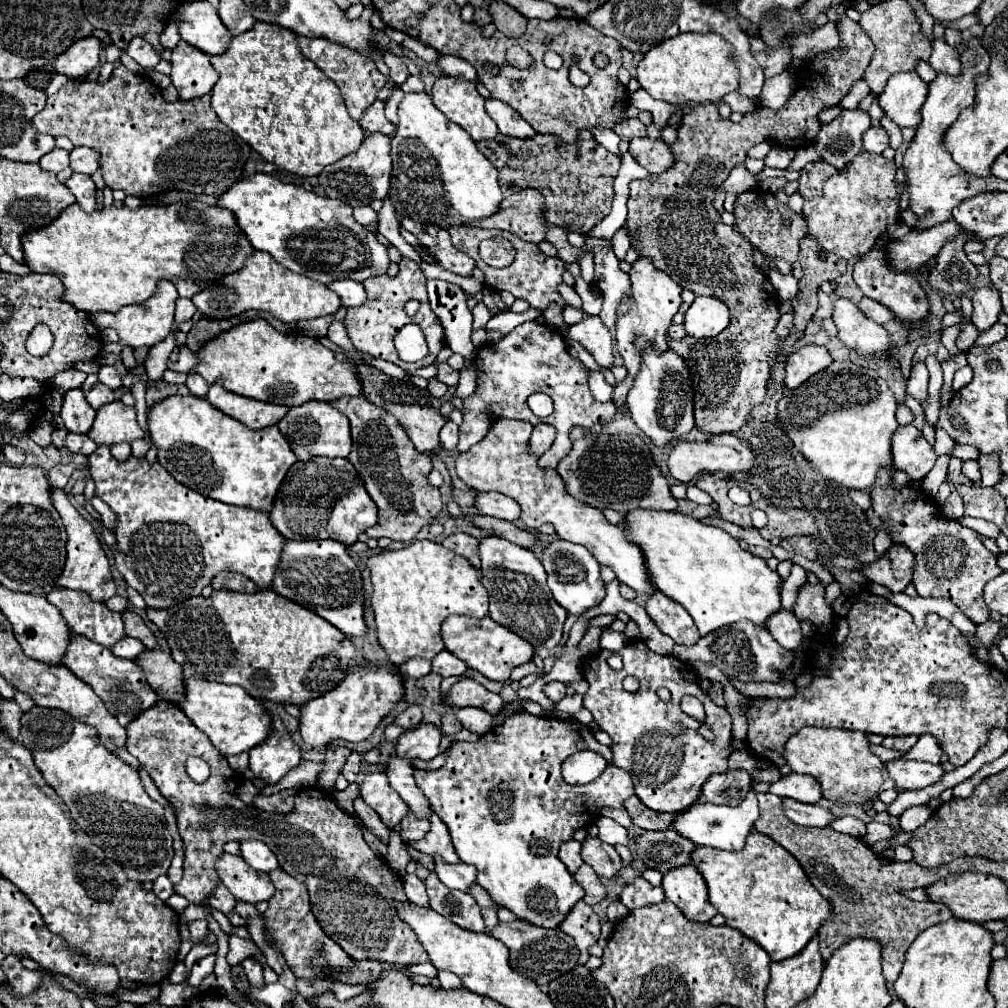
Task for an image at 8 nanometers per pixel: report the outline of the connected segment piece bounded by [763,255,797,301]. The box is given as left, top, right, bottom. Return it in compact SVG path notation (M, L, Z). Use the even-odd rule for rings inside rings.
M763 255L763 267L767 271L767 279L771 281L771 285L775 287L779 299L793 299L797 295L797 279L789 273L789 275L783 275L779 273L779 269L775 267L773 263L773 257L765 257Z

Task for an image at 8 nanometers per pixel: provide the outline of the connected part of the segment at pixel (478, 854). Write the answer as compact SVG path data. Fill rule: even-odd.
M517 713L499 725L499 729L481 735L475 743L453 743L449 747L445 767L437 771L415 771L417 787L425 793L429 807L441 815L449 827L459 859L477 869L477 883L491 895L497 907L509 909L517 919L529 925L557 929L575 903L583 899L583 889L557 857L559 845L569 841L575 829L587 827L591 823L591 813L595 819L599 817L601 807L623 809L623 801L633 795L633 781L629 773L617 769L613 763L609 763L607 769L587 785L567 785L561 777L561 763L569 755L585 749L601 753L607 761L611 761L611 749L597 743L587 725L573 719L561 721L555 717Z

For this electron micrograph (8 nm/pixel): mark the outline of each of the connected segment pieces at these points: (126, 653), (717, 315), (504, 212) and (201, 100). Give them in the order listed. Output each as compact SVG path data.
M123 637L121 641L117 641L111 649L111 653L115 657L123 657L123 659L135 659L139 653L143 653L145 647L141 647L141 641L133 639L133 637Z
M695 297L685 313L685 331L697 339L719 335L731 323L729 307L717 297Z
M525 189L517 195L505 197L493 217L485 217L481 221L465 221L465 225L481 229L505 229L523 241L539 243L545 239L547 227L547 221L541 213L541 193Z
M119 65L105 83L99 81L69 81L55 95L49 95L47 107L33 121L37 131L53 137L69 137L73 145L87 145L101 153L101 171L107 187L121 189L135 197L155 197L161 191L191 191L205 195L221 195L231 181L243 177L243 165L251 153L251 147L223 125L211 109L211 97L203 95L191 101L169 103L163 99L161 89L153 85L145 75L131 73Z

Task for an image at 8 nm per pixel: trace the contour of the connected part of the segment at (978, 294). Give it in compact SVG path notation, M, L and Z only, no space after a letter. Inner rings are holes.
M993 285L975 289L971 303L973 303L971 321L979 331L985 331L993 323L997 323L997 317L1001 313L1001 299L999 299L999 291Z

